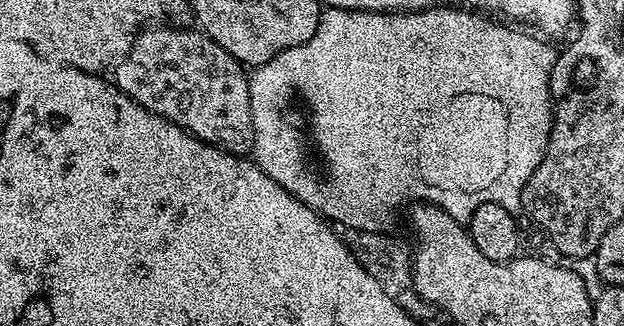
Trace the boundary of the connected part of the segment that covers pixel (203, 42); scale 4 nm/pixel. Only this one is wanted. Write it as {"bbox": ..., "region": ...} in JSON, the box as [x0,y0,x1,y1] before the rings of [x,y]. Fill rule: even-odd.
{"bbox":[116,28,254,155],"region":[[[156,28],[139,31],[136,39],[132,41],[128,55],[116,63],[116,87],[151,114],[162,116],[167,122],[176,123],[194,135],[198,141],[205,142],[208,146],[217,146],[227,154],[247,155],[254,144],[254,124],[250,112],[250,88],[245,67],[237,62],[234,56],[230,56],[226,48],[219,46],[203,32],[192,28],[152,29]]]}

